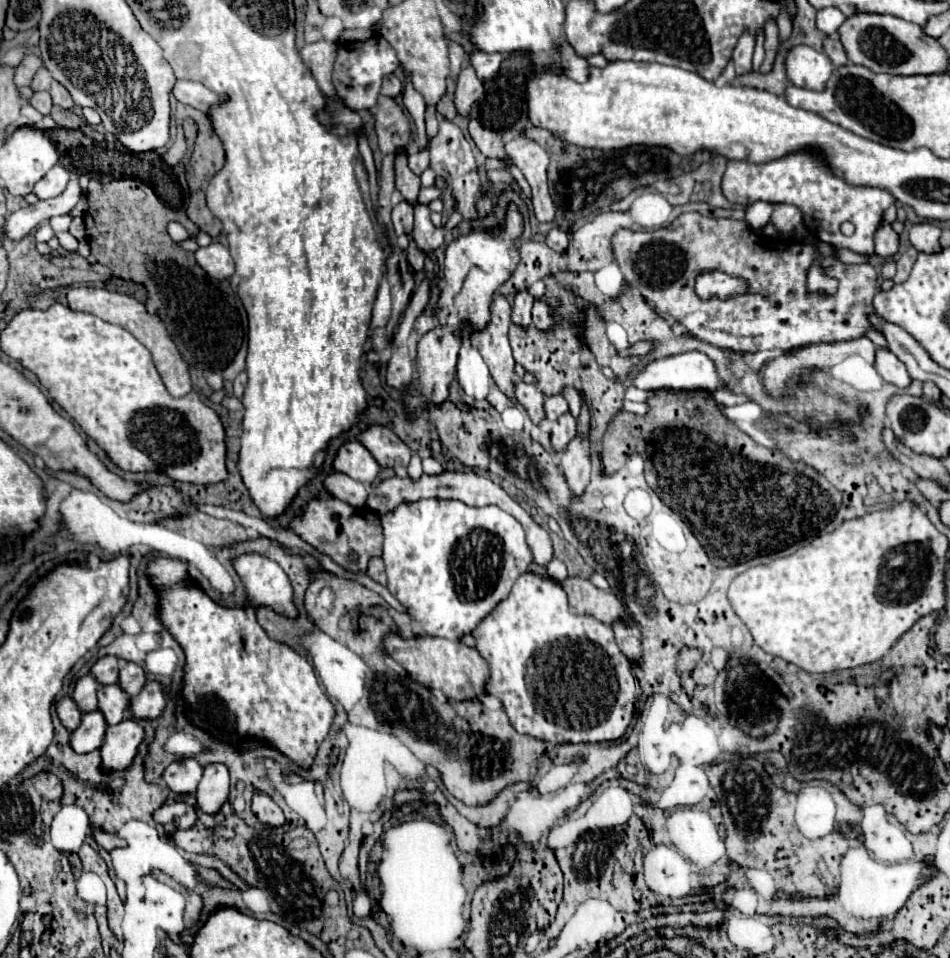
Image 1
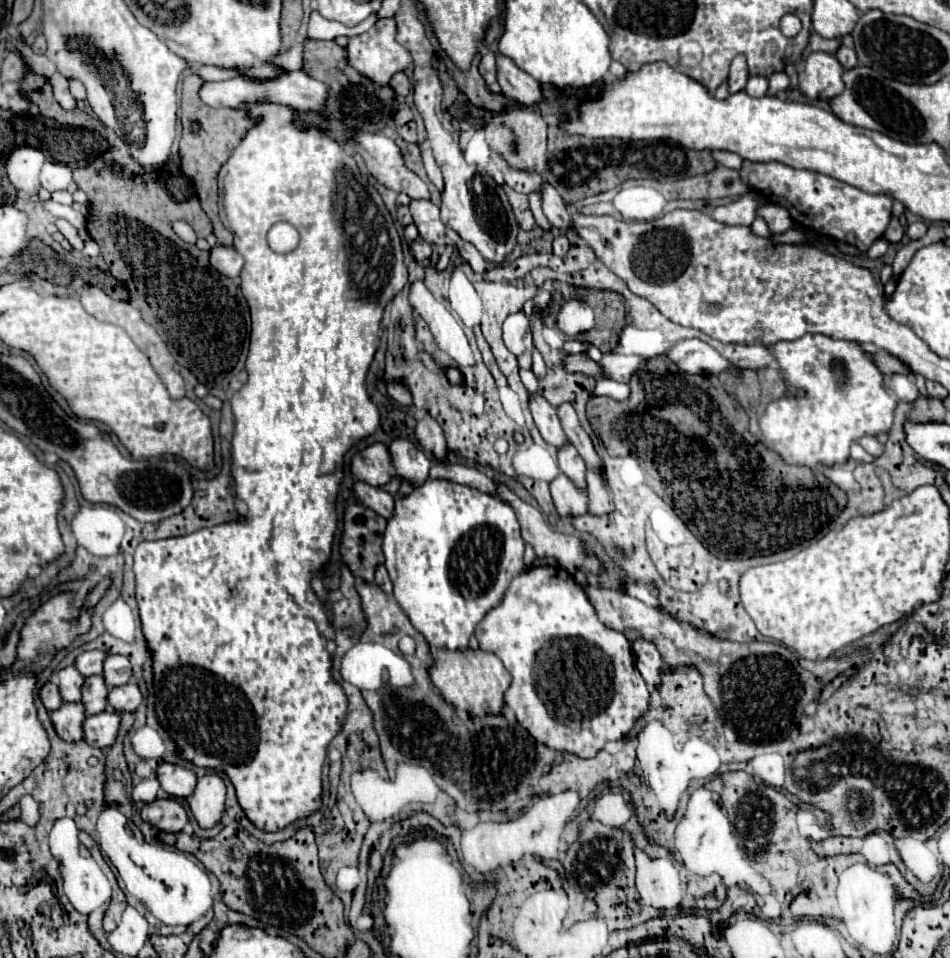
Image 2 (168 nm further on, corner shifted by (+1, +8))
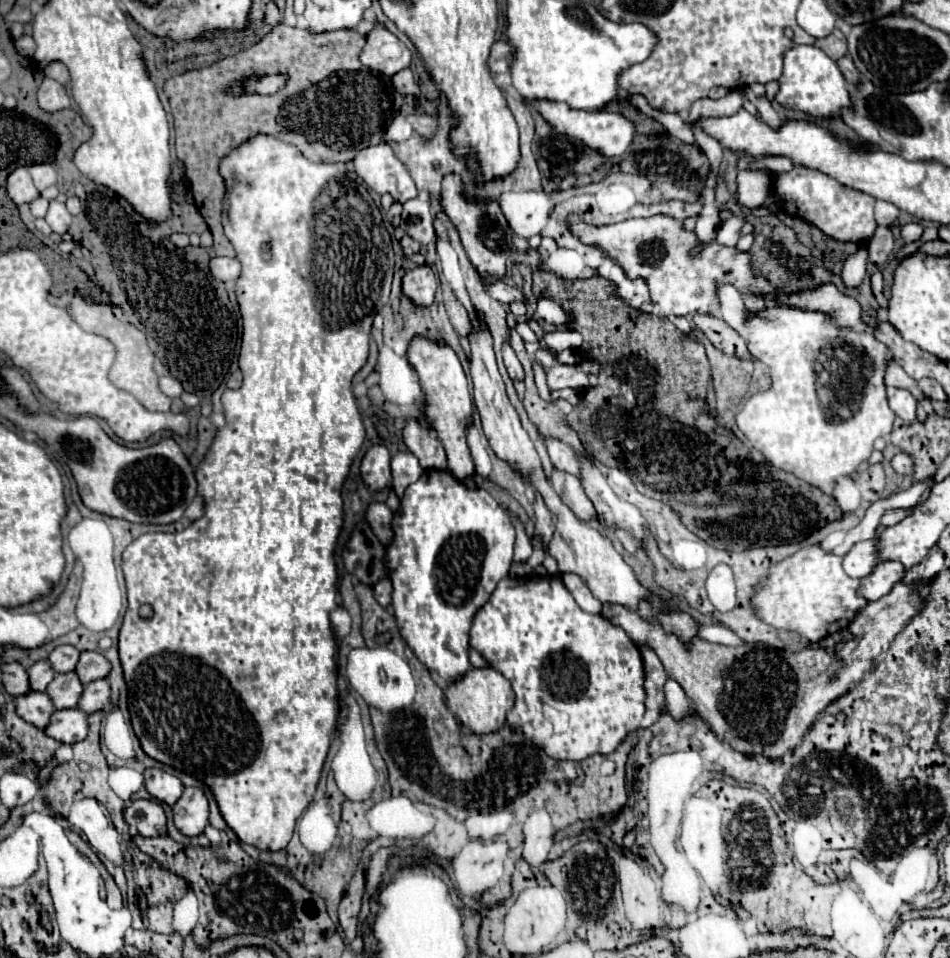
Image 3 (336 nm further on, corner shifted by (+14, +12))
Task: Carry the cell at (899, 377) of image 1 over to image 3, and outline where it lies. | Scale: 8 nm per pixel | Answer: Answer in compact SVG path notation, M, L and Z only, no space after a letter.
M896 389L896 393L890 395L890 409L900 419L916 419L916 405L918 405L918 401L906 389Z

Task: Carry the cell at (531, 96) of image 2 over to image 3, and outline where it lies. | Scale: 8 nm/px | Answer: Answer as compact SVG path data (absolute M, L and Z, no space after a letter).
M532 101L532 105L536 107L536 111L552 125L556 127L556 131L566 133L574 139L580 139L584 145L588 145L590 149L598 151L604 157L618 157L622 155L628 145L632 143L632 139L636 137L636 125L626 119L620 113L586 113L586 111L574 111L570 107L566 107L566 103L550 103L550 101Z

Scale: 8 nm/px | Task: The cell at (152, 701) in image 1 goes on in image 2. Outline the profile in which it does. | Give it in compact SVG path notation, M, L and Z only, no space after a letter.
M135 681L123 685L123 687L113 687L109 693L109 705L115 711L137 711L137 707L143 701L143 693Z

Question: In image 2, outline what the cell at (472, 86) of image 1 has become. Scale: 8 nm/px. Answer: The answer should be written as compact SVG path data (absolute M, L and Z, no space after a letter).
M488 51L482 55L481 63L479 63L479 73L481 73L481 77L485 79L485 83L487 83L488 86L491 86L493 83L497 82L496 57L496 53Z

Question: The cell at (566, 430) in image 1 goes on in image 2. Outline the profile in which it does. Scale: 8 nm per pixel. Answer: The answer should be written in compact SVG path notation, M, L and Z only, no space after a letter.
M567 441L563 447L559 447L557 457L559 457L559 469L569 479L573 479L579 487L585 487L585 463L583 463L583 459L579 459L575 445L571 441Z

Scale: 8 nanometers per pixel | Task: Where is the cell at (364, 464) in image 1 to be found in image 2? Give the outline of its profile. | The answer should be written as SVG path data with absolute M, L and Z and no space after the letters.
M373 443L363 451L355 453L351 459L351 473L369 485L381 487L393 477L393 465L389 459L387 445Z

